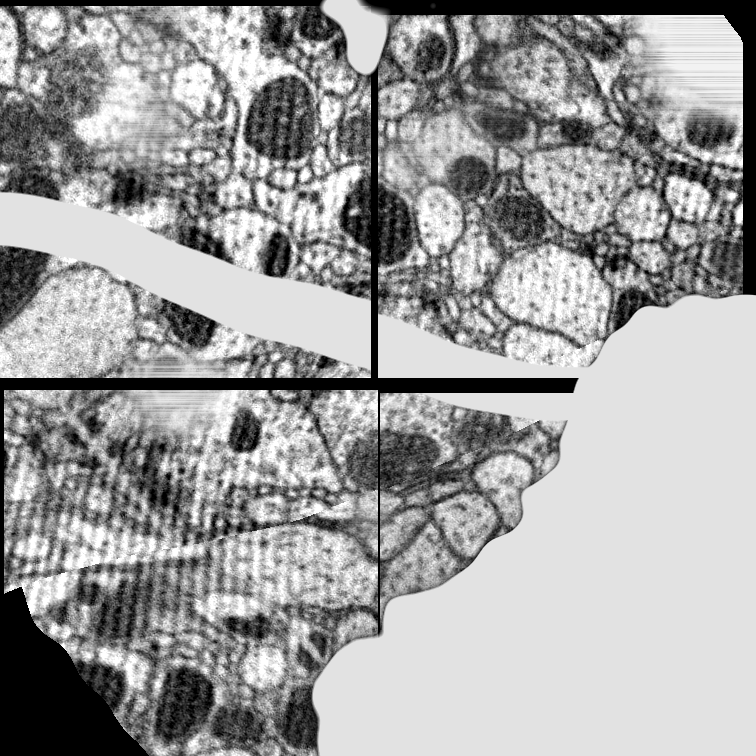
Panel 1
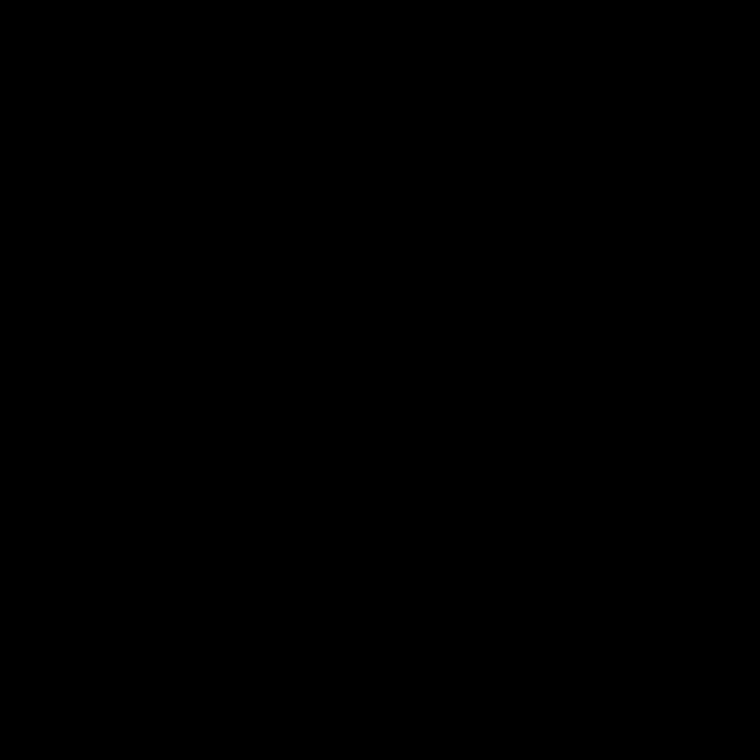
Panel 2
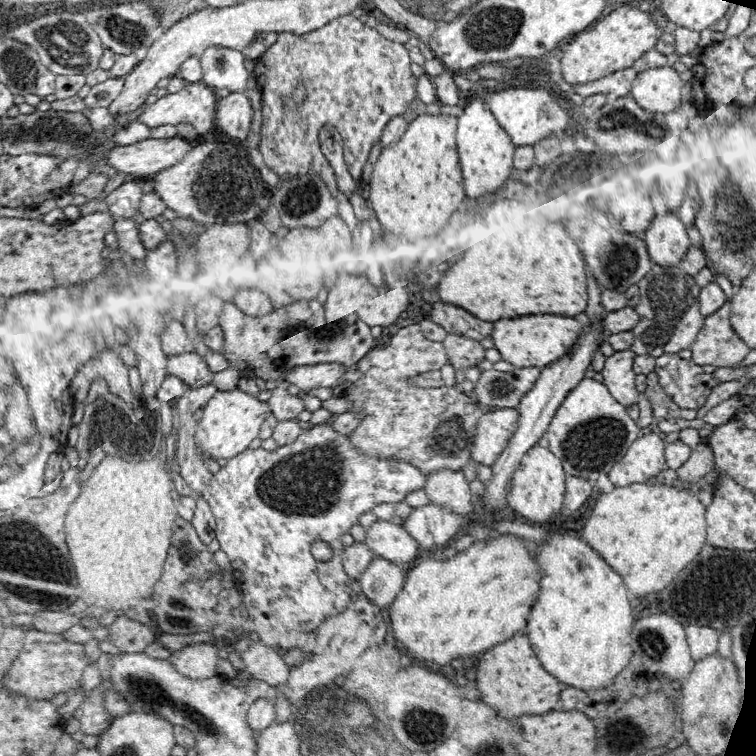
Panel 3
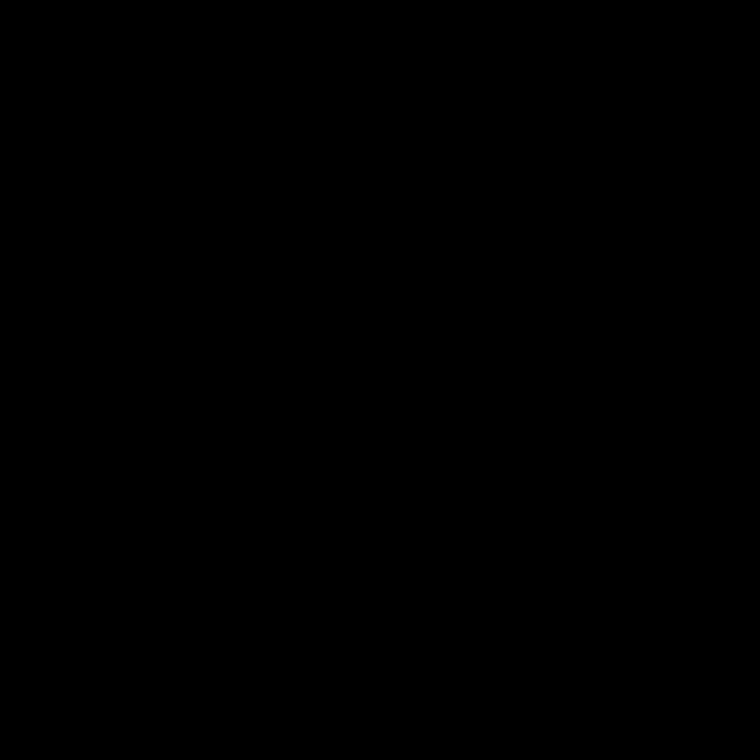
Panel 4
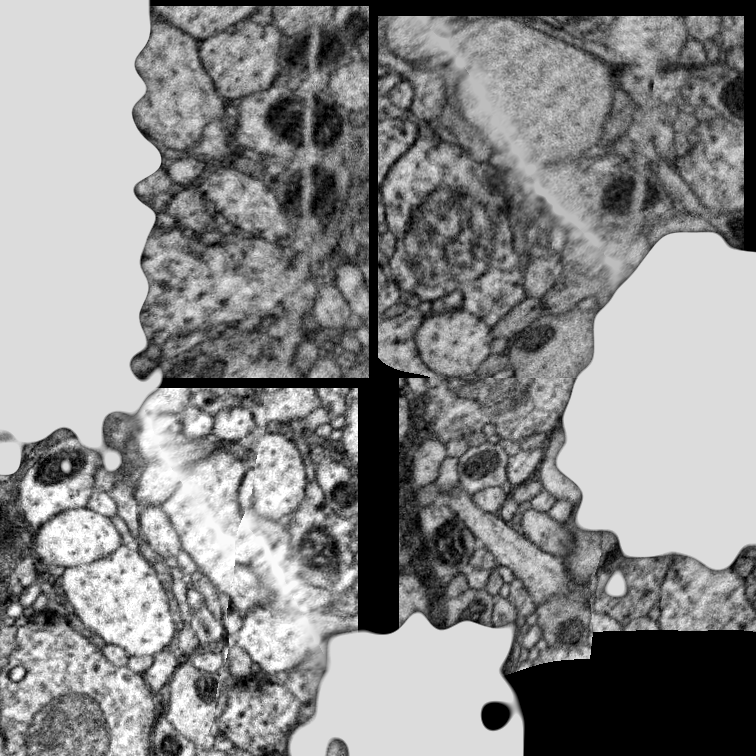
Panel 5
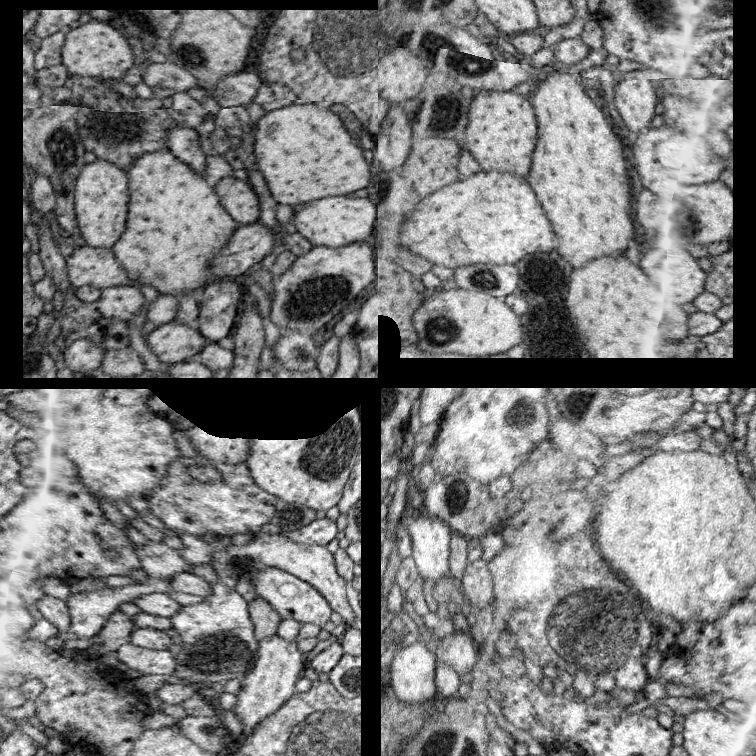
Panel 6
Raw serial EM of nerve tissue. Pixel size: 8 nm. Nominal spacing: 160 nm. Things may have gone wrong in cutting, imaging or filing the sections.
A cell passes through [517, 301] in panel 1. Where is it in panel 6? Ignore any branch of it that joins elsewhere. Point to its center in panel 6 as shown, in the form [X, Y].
[175, 234]

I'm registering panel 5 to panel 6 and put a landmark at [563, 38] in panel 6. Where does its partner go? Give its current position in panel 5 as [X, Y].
[148, 185]

